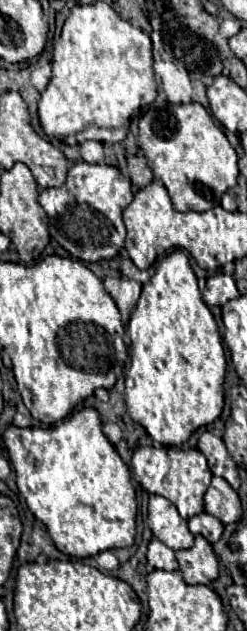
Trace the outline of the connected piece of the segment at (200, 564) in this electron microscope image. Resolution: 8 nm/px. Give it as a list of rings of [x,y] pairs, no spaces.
[[[202,535],[196,537],[192,549],[176,551],[176,559],[180,563],[184,581],[190,585],[210,585],[218,577],[218,559],[212,551],[212,545],[206,539],[202,539]]]

